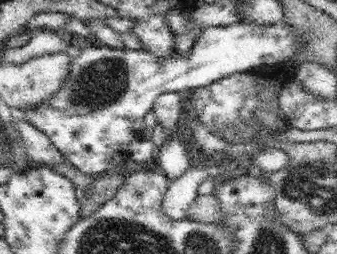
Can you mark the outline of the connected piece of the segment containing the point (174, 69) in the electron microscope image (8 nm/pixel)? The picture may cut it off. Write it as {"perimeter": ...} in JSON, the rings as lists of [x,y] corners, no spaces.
{"perimeter":[[[239,22],[229,26],[208,26],[196,32],[197,37],[189,54],[176,51],[167,58],[157,58],[145,49],[114,49],[110,46],[88,46],[73,54],[71,70],[65,86],[53,94],[51,100],[39,104],[39,108],[27,110],[20,115],[37,130],[51,139],[60,154],[76,169],[85,174],[101,176],[114,173],[130,159],[129,145],[144,137],[144,117],[154,108],[156,99],[166,92],[198,89],[231,74],[257,69],[262,65],[283,63],[304,49],[304,40],[294,36],[286,22],[279,24],[254,24]]]}

